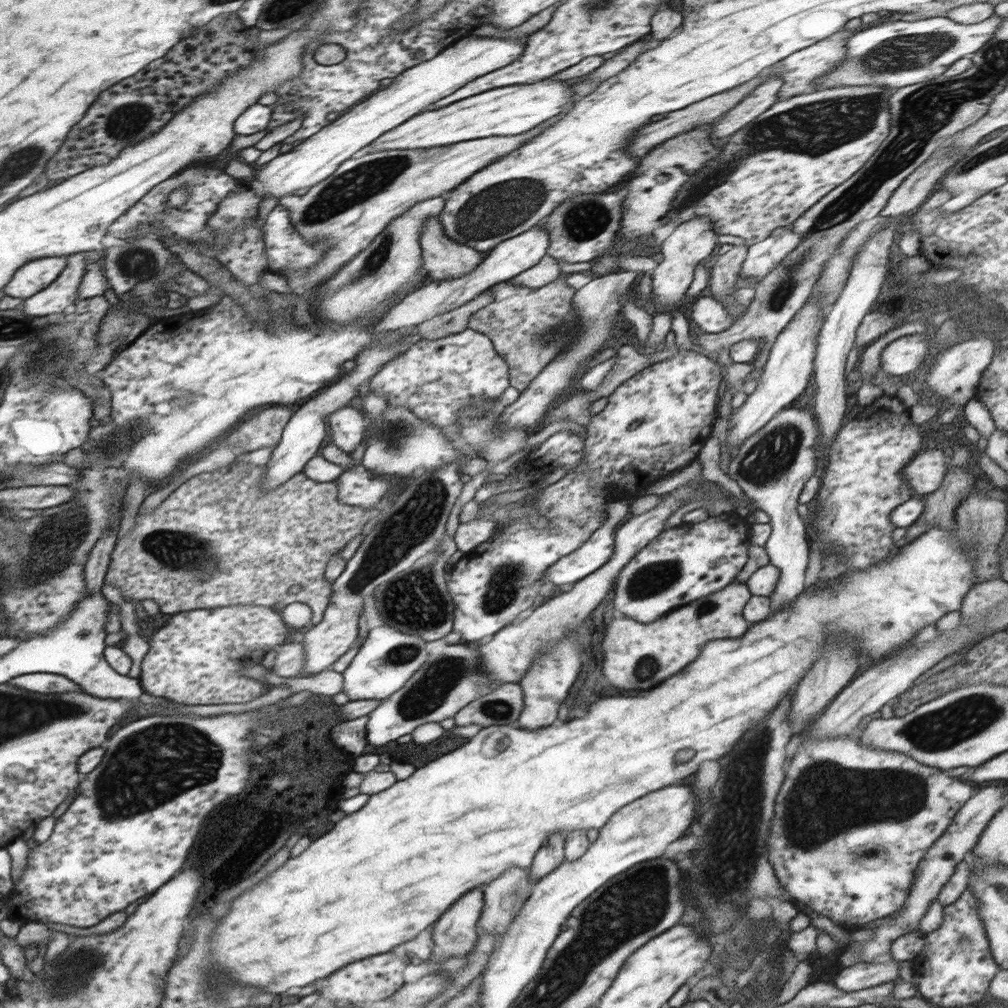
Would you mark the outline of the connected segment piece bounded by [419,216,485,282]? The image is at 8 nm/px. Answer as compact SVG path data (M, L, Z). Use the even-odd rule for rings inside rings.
M431 216L422 227L421 256L431 282L460 278L475 269L485 258L476 249L452 240L444 232L438 216Z

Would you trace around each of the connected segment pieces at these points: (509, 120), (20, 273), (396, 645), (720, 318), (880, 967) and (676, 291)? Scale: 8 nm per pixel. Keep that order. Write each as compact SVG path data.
M545 78L534 84L514 84L508 87L493 88L453 102L440 110L427 110L416 114L407 122L396 126L392 132L386 132L370 143L370 152L382 150L416 150L434 148L486 138L487 136L516 136L528 132L539 124L564 112L566 103L575 102L572 85L566 80Z
M47 256L31 260L16 271L3 288L4 294L12 298L30 298L52 284L66 265L67 256Z
M381 625L370 629L364 643L360 644L360 650L356 654L356 657L354 657L350 665L342 673L344 677L343 692L349 696L350 701L382 701L391 694L398 692L412 678L412 675L427 662L428 655L426 642L422 640L422 636L406 634L388 625Z
M700 297L692 306L690 320L696 324L697 331L719 333L733 324L725 306L714 297Z
M890 955L882 959L860 963L838 971L832 982L838 990L856 992L873 986L892 983L899 978L900 962Z
M695 216L690 220L681 222L678 227L663 241L662 262L657 264L652 275L652 295L650 301L653 308L658 311L674 313L680 308L682 296L686 294L688 286L692 282L696 265L712 254L716 248L718 235L716 234L713 222L708 217Z

